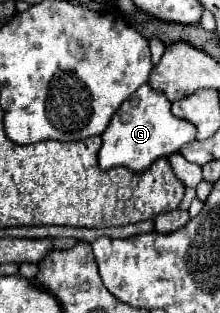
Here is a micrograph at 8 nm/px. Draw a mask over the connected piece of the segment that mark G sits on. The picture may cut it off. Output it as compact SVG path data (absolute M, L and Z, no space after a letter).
M143 84L131 98L127 98L113 114L109 126L101 134L103 146L99 150L99 166L109 170L113 166L127 166L129 170L147 170L157 158L179 152L185 144L195 140L195 126L171 114L167 96L149 84Z

